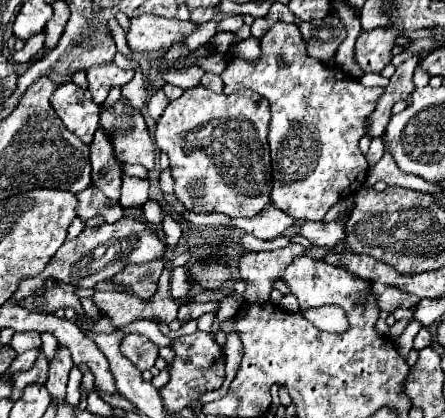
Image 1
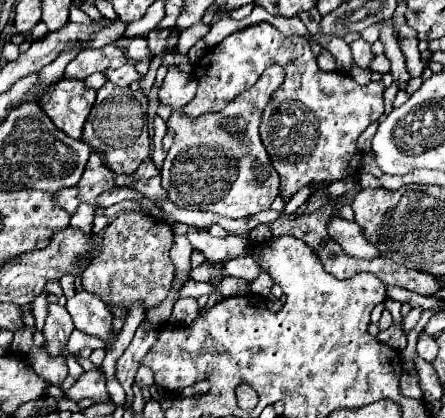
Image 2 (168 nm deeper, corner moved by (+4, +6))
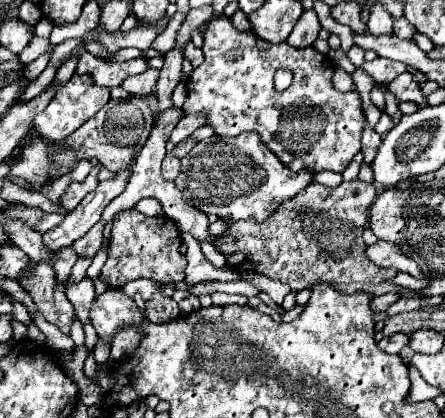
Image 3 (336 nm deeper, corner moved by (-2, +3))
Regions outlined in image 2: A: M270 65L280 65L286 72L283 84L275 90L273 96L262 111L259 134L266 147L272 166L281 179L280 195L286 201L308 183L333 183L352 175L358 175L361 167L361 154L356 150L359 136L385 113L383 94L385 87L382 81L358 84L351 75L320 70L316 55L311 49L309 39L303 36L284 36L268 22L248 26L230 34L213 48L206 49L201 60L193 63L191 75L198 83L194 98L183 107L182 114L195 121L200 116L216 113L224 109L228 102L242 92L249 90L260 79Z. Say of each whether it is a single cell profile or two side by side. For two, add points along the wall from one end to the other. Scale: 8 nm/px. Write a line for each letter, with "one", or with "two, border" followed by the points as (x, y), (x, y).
A: one

